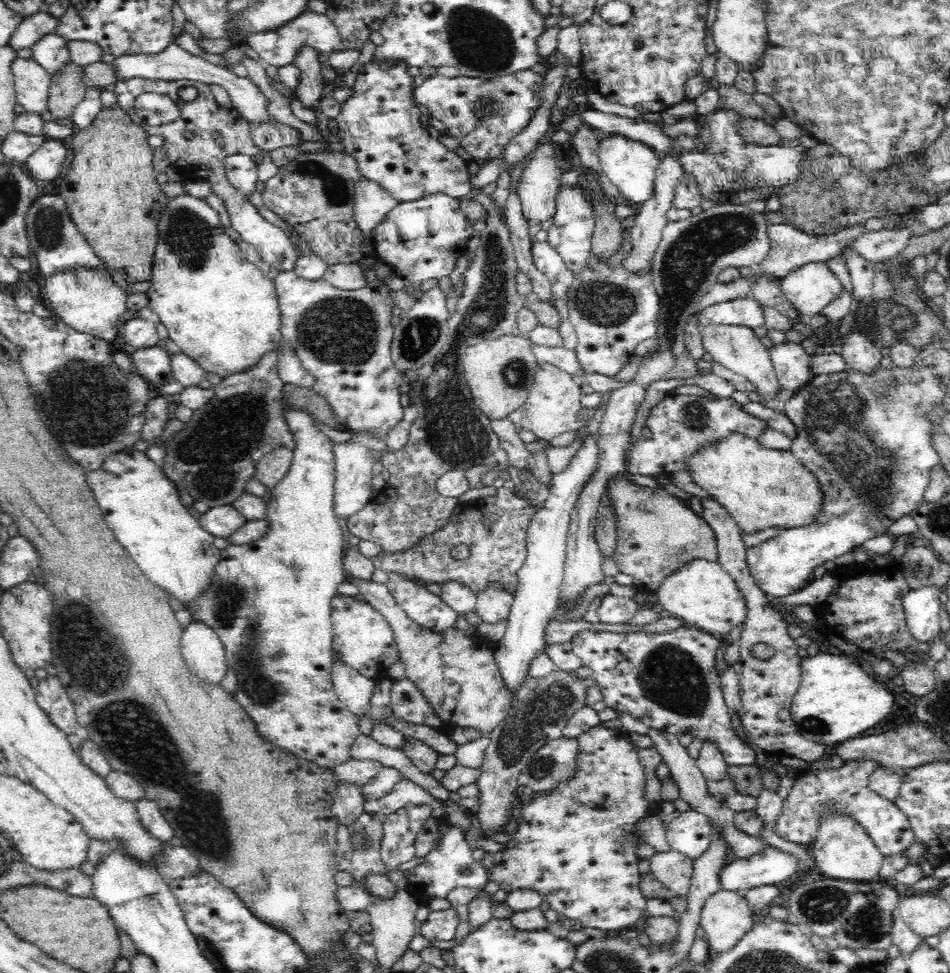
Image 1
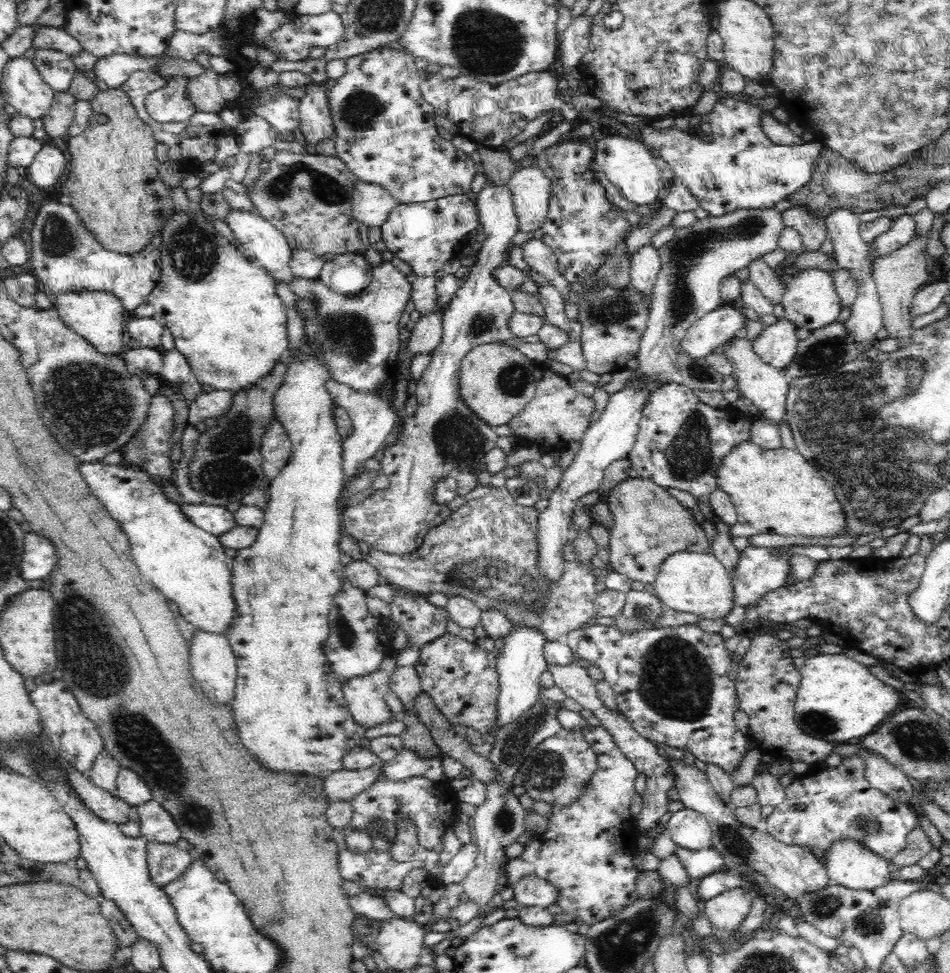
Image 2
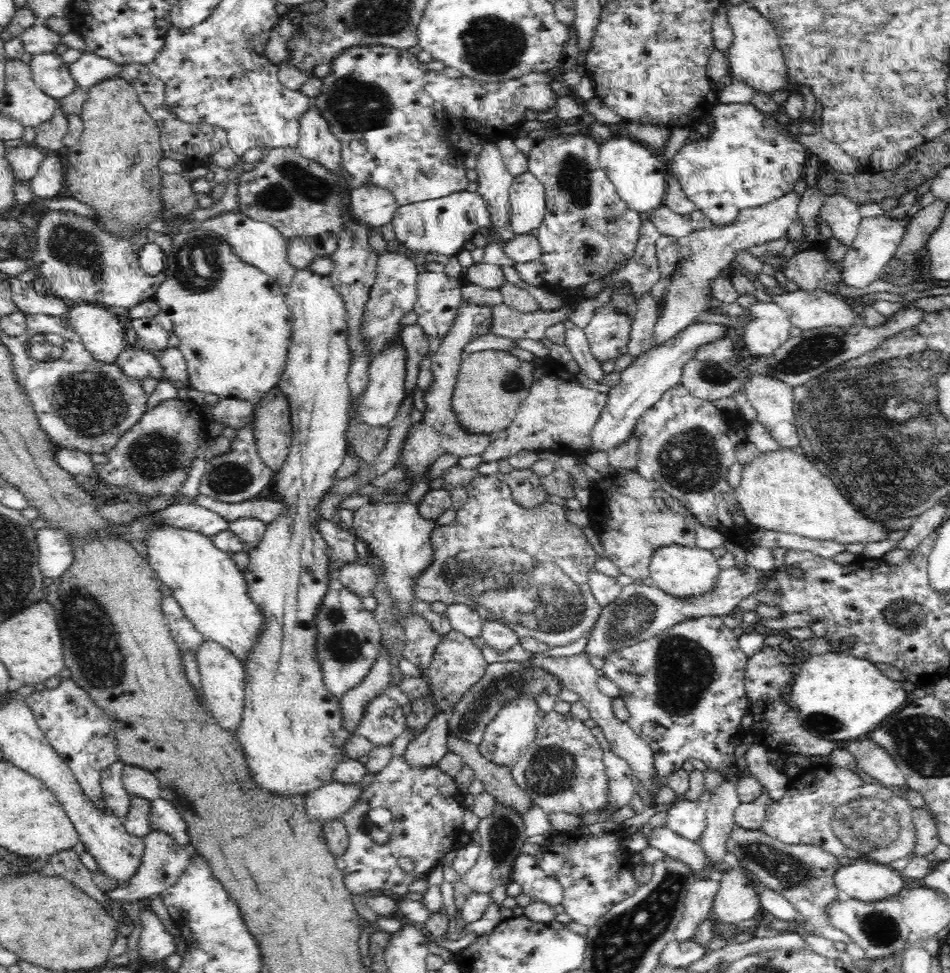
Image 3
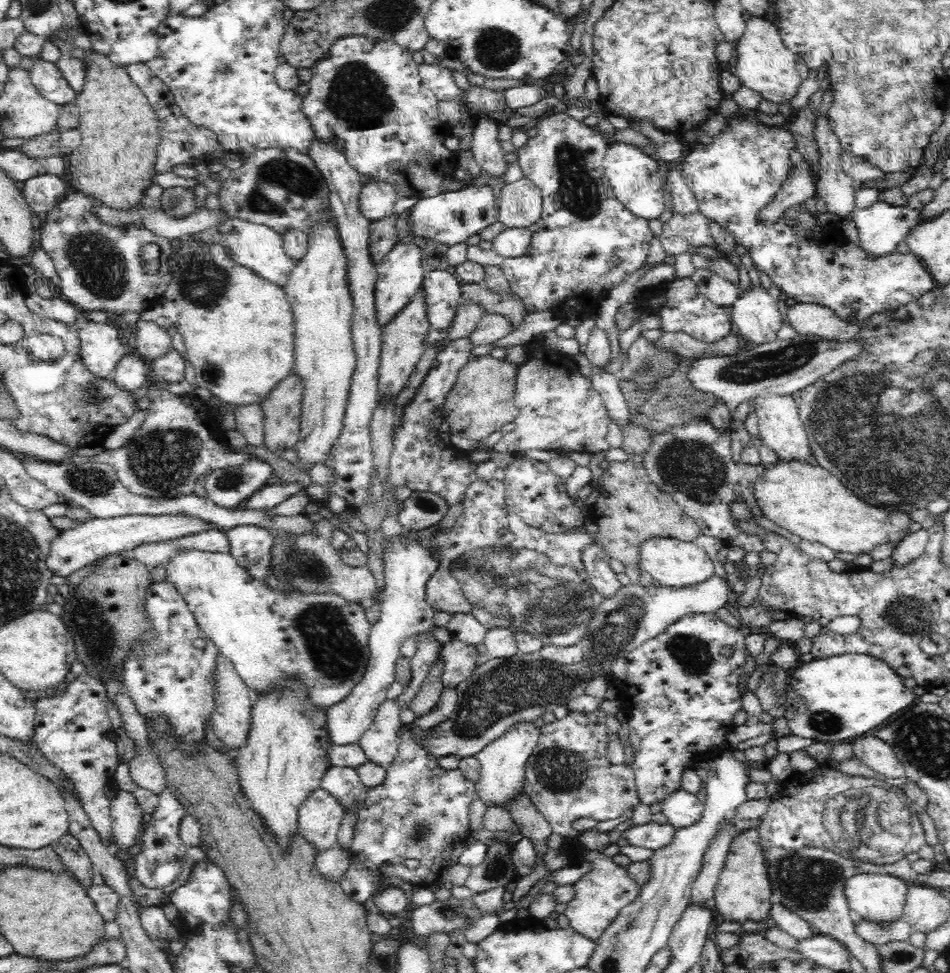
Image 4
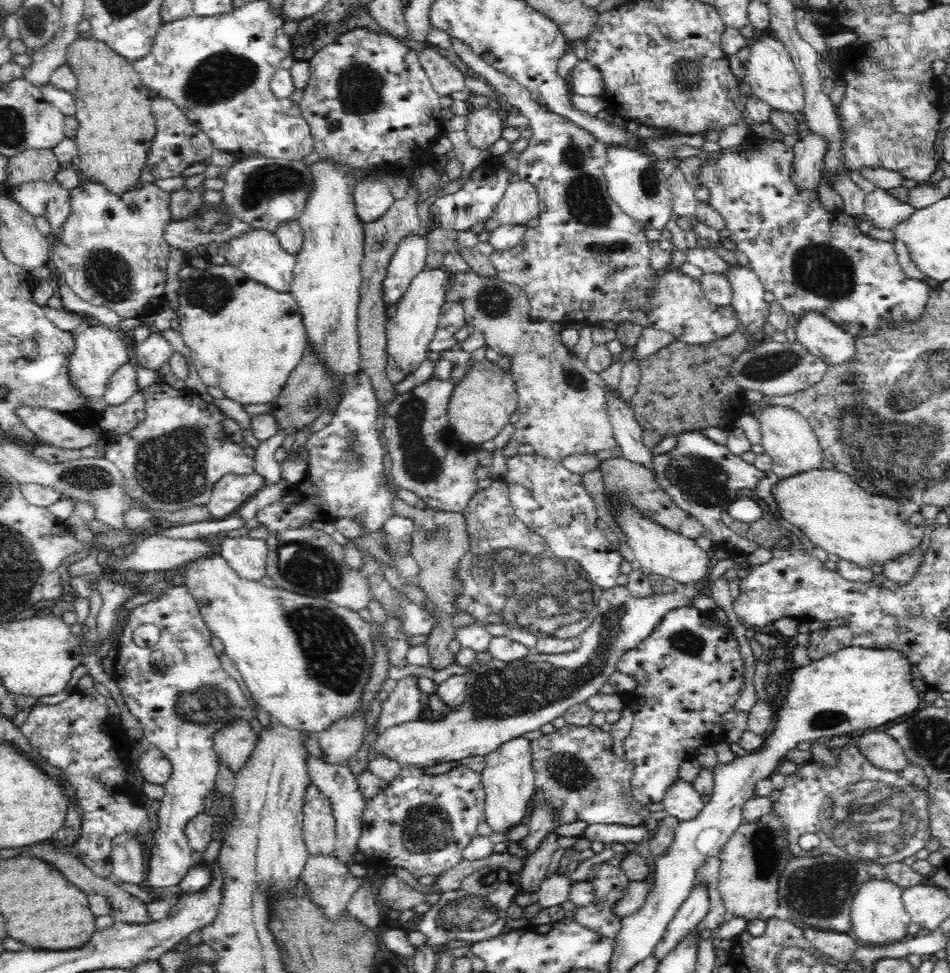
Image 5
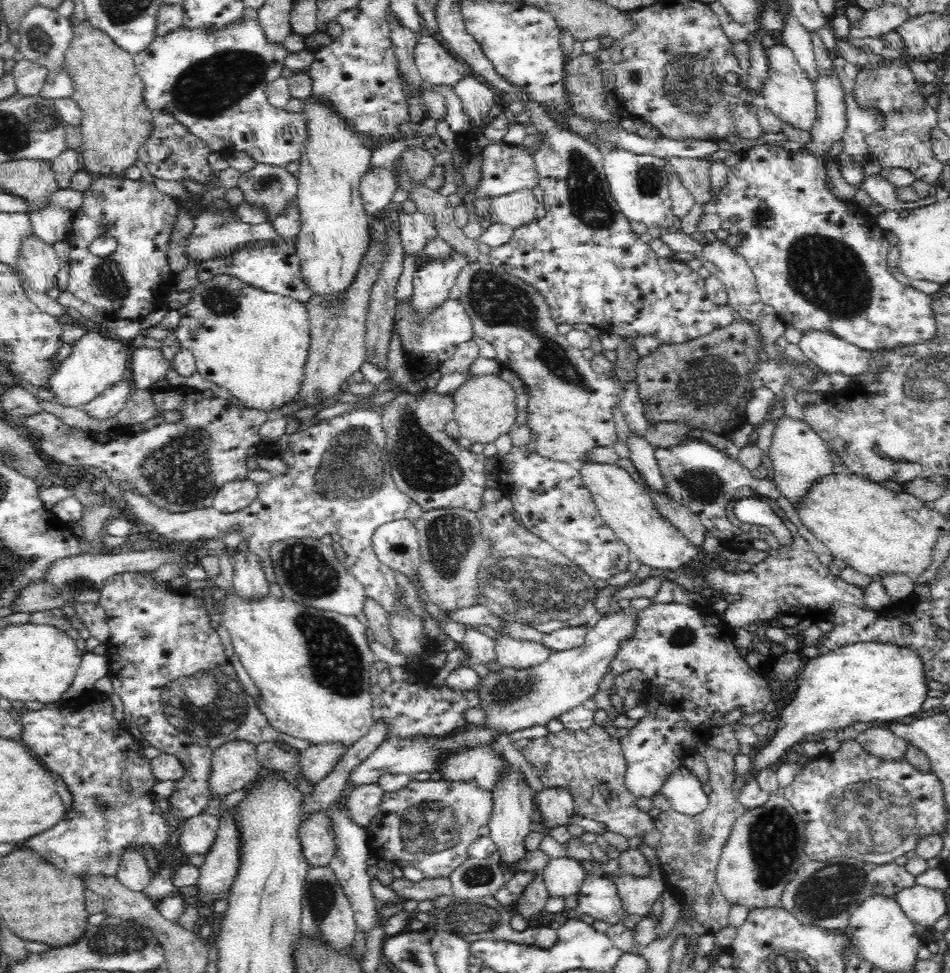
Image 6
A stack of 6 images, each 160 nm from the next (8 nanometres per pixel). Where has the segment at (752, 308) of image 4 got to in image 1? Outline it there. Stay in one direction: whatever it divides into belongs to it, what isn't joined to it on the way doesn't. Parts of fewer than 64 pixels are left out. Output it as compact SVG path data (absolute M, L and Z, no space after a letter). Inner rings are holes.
M786 341L768 349L781 388L794 394L816 376L811 370L810 355L802 345Z

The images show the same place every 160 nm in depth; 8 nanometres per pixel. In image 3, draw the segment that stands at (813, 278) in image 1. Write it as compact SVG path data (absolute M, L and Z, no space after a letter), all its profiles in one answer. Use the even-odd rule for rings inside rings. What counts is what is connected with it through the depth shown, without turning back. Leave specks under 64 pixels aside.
M824 287L782 293L766 292L772 301L784 309L790 322L803 331L824 327L850 328L860 320L843 296L826 292Z

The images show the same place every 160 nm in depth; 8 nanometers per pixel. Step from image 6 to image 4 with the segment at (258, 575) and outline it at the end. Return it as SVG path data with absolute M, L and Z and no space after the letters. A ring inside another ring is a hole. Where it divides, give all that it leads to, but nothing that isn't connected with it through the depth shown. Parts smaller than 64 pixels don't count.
M254 524L234 527L224 530L230 544L230 556L242 567L263 562L273 548L274 536L271 532Z

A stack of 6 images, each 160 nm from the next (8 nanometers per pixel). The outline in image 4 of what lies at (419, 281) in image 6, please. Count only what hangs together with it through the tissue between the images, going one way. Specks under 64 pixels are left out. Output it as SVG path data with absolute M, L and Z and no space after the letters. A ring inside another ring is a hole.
M422 288L410 299L410 302L396 314L386 326L382 327L382 344L380 364L378 368L378 394L379 397L396 397L406 386L410 375L414 372L420 356L426 346L426 332L431 330L428 315L426 315L426 304L424 304L424 293Z

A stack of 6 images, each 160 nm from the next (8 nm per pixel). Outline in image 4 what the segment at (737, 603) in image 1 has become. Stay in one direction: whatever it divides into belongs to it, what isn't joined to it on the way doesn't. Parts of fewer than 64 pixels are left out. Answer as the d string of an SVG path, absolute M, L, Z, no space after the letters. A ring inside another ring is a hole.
M656 536L644 540L640 546L640 566L643 567L653 580L658 580L661 585L682 588L700 584L714 576L714 564L709 555L695 546L693 542L683 542L676 538Z

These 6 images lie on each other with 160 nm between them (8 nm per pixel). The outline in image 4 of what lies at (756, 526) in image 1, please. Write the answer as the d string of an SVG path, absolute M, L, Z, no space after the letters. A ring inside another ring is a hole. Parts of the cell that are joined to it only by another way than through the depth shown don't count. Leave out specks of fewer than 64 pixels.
M800 460L770 464L753 485L753 491L762 516L800 539L818 542L836 554L870 555L884 544L898 545L913 524L906 512L875 508L844 488L828 470Z

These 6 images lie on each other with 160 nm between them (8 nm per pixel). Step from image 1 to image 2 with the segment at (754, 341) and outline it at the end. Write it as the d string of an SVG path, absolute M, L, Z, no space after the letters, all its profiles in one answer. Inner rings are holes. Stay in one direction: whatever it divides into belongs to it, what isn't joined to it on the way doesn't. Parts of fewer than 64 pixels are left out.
M733 339L724 342L724 355L730 361L731 368L736 371L737 388L741 396L747 398L763 414L763 418L777 425L786 420L786 402L789 383L783 377L783 371L766 364L754 352L749 339Z

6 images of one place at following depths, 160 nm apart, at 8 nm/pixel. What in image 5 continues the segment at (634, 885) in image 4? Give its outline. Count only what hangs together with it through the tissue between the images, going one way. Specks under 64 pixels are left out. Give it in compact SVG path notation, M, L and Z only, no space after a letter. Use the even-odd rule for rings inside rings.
M608 863L593 865L587 880L594 887L594 900L592 904L574 908L573 919L598 934L614 939L622 928L622 921L615 916L613 908L631 880L620 866Z

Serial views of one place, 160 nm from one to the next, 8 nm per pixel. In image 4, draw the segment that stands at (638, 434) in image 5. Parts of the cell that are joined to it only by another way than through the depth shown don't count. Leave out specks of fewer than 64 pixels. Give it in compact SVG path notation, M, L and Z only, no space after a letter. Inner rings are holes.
M591 364L593 371L590 380L600 394L609 418L622 429L631 422L629 404L620 390L620 379L612 373L604 371L604 366Z

